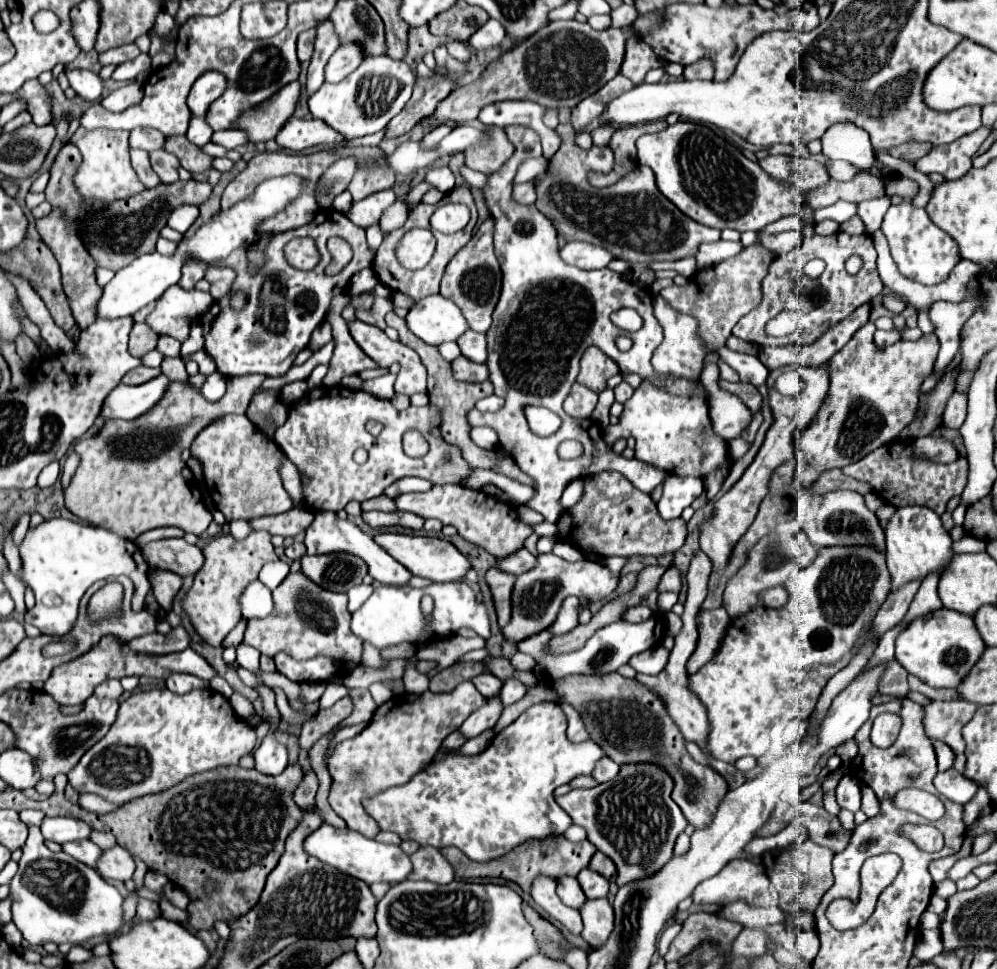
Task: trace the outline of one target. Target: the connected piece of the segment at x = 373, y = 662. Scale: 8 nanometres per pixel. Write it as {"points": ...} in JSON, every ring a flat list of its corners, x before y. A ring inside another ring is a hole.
{"points":[[364,642,364,652,362,652,362,664,368,664,368,666,374,666,374,668,382,668,382,656,380,656,380,650,378,648,372,648,372,644]]}

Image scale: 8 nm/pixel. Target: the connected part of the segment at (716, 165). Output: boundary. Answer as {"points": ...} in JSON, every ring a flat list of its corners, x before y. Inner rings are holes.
{"points":[[678,120,658,134,644,134,638,140,638,162,654,170,656,186,670,202,710,228,762,230,770,224,770,218,800,214,802,196,794,186,770,178,758,162,748,160,706,124]]}

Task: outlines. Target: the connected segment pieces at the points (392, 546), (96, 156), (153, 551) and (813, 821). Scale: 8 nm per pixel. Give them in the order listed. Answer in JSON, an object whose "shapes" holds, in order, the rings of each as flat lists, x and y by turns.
{"shapes":[[[376,534,376,544,384,548,392,558,396,558,402,566,406,566,414,576,428,578,432,582,458,582,470,570,470,562,464,554,460,554,448,540,430,538,430,536,408,536,408,534]],[[80,126,72,134,70,142,78,146,84,158,74,178,74,184,86,200,92,200,96,206,100,206,100,204,108,204,112,200,120,200,144,190,142,182,136,178,136,172,130,166,130,146,128,146,126,130,106,130,106,128,86,130]],[[184,538,150,542,142,548,142,556,150,568,170,570,180,576,194,576,204,564,202,550,198,546,184,542]],[[812,802,802,804,798,820,808,828,808,838,812,842,830,848,832,852,842,852,852,838,852,830,842,828,840,820,828,814,824,806,816,806]]]}

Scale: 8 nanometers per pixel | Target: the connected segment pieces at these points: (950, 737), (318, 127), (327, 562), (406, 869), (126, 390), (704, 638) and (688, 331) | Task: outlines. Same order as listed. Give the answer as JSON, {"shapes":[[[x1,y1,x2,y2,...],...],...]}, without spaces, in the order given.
{"shapes":[[[950,700,950,702,928,702,924,710,924,732,930,740,946,742,956,754,964,752,964,740,960,730,968,724,976,712,976,704]],[[288,118,286,124,280,128,276,134,276,144,280,148,288,148,294,152,306,150,310,146,318,144,338,144,344,140,336,130,332,130,328,124,318,122,318,120,302,120,302,118]],[[330,552,320,556,304,554,300,562,302,572,312,578,312,582,332,592,348,592,350,588,362,584,368,574,366,562,348,552]],[[322,824,318,830,314,830,306,840,304,840,304,850,306,854,318,858,320,862,326,862,328,866,334,866,336,870,364,880,366,884,374,884,374,882,390,882,390,884,398,884,404,878,408,878,408,874,412,872,412,862,410,858,400,850,400,846,390,846,390,844,382,844,376,840,370,840,350,828,338,830,330,824]],[[156,376,150,382,144,382,140,386,126,386,118,384,104,400,100,418,104,422,108,420,134,420,142,416,146,410,150,410,164,394,168,386,168,378]],[[716,608,716,610,710,610,710,612,700,612,698,616,700,616,698,646,696,646,694,654,688,658,686,674,694,674,696,670,700,670,704,660,708,660,716,654,716,650,720,648,722,636,726,632,726,626,730,622,730,616,726,614,724,608]],[[658,294,654,298,654,314,658,318,658,322,664,328,664,340,658,346,658,350,654,350,652,356,652,366,654,372,658,376,682,376,690,382,700,382,700,374,702,374,702,360,704,360,704,350,694,342,696,340,696,320,684,316,684,314,676,314,676,310,672,310,664,298]]]}

